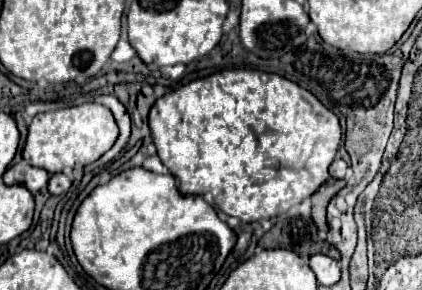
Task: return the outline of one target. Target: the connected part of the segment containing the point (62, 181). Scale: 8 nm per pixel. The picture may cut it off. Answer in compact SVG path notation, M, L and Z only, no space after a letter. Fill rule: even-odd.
M64 172L52 174L50 180L48 180L48 192L50 194L64 194L64 192L68 192L70 186L72 186L72 180Z

